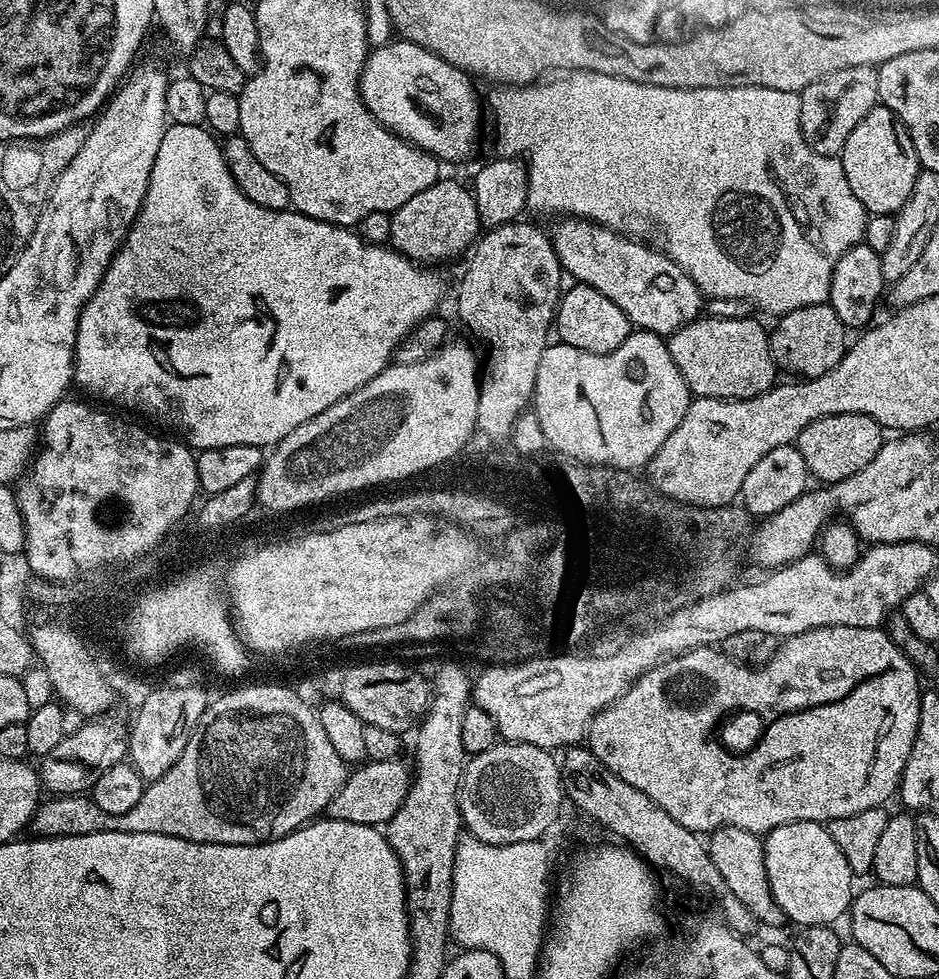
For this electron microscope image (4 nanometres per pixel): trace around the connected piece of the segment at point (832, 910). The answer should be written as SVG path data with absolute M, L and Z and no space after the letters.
M790 822L786 826L778 826L772 832L763 837L764 842L764 861L766 862L766 874L768 875L768 885L772 891L772 897L778 902L778 906L784 912L789 921L793 920L796 926L811 926L813 924L835 925L835 920L840 915L849 911L850 905L854 899L854 887L852 888L852 868L848 865L848 860L844 857L845 849L829 834L827 827L818 822Z

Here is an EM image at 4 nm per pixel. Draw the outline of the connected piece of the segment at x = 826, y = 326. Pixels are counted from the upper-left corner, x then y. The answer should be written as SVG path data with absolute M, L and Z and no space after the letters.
M825 302L814 306L802 306L798 310L790 310L779 317L776 329L771 329L768 345L772 351L772 359L781 369L793 372L793 377L813 380L818 374L826 374L826 370L834 370L846 351L846 329L838 314L834 314L832 305Z

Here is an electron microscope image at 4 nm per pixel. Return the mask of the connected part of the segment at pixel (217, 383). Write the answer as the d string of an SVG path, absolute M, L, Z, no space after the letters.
M172 122L168 124L166 134L162 134L162 146L158 146L158 154L154 158L150 182L140 207L140 213L136 215L136 220L133 222L132 227L128 229L128 234L124 237L123 244L120 245L115 256L109 262L106 274L100 284L94 290L92 297L84 304L83 310L80 311L80 321L76 327L76 347L74 349L74 380L77 385L80 383L86 391L93 392L100 400L109 400L110 403L117 404L120 408L133 408L134 411L141 412L142 415L149 416L150 419L157 420L158 423L165 424L168 428L177 428L181 432L179 435L193 449L203 450L205 448L217 448L218 446L245 444L246 446L254 446L264 450L269 446L275 446L279 440L286 438L286 434L290 434L290 430L302 426L302 422L310 422L310 418L322 414L322 410L334 406L334 402L346 398L351 392L358 390L366 382L370 382L370 378L374 378L382 369L389 367L396 349L400 346L400 341L417 324L428 319L429 316L437 311L436 303L440 300L440 284L428 272L431 271L417 266L407 256L403 256L403 254L393 250L391 247L379 244L365 244L351 227L327 224L321 220L303 216L301 212L295 210L282 212L266 210L262 206L258 206L258 202L250 202L250 198L246 198L246 194L242 194L242 190L238 190L238 186L226 166L221 141L207 127L200 124L177 124Z

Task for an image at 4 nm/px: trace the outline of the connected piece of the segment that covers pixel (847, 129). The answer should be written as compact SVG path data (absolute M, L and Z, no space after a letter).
M873 65L847 67L844 70L838 70L823 76L818 82L810 82L799 92L800 98L800 129L804 135L804 141L814 150L823 156L839 155L841 149L845 146L845 140L858 124L869 113L869 110L877 107L879 100L877 98L877 72Z

